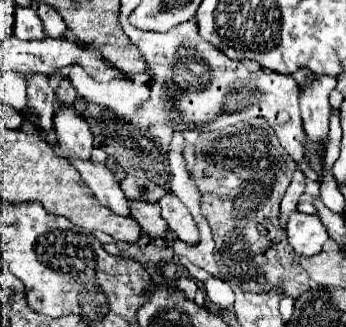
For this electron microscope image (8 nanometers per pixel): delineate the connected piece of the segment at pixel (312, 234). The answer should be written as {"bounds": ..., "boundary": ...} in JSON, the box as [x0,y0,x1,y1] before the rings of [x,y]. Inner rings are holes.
{"bounds":[287,212,329,256],"boundary":[[[293,212],[287,220],[287,240],[299,256],[315,256],[329,240],[319,216]]]}

